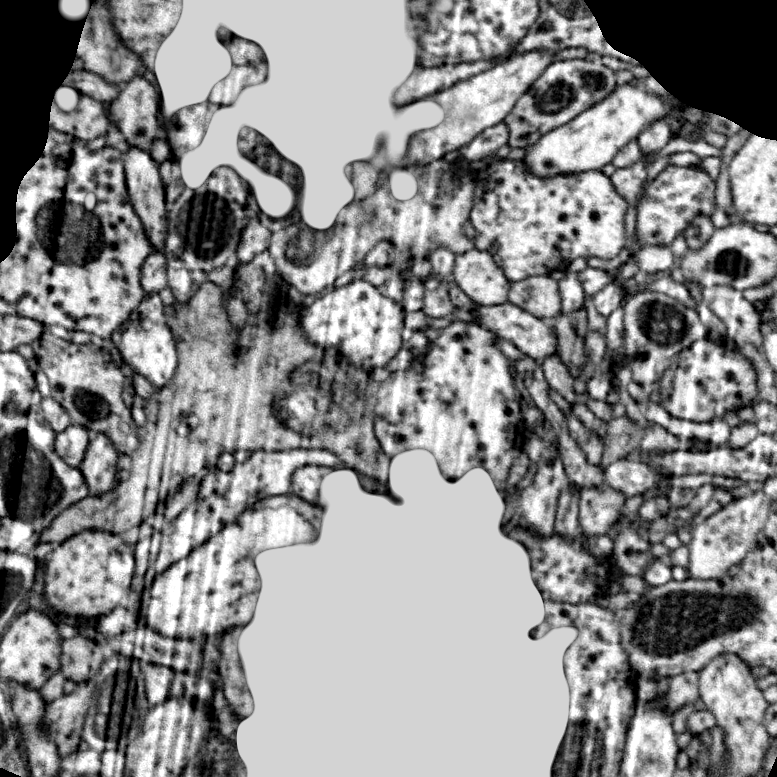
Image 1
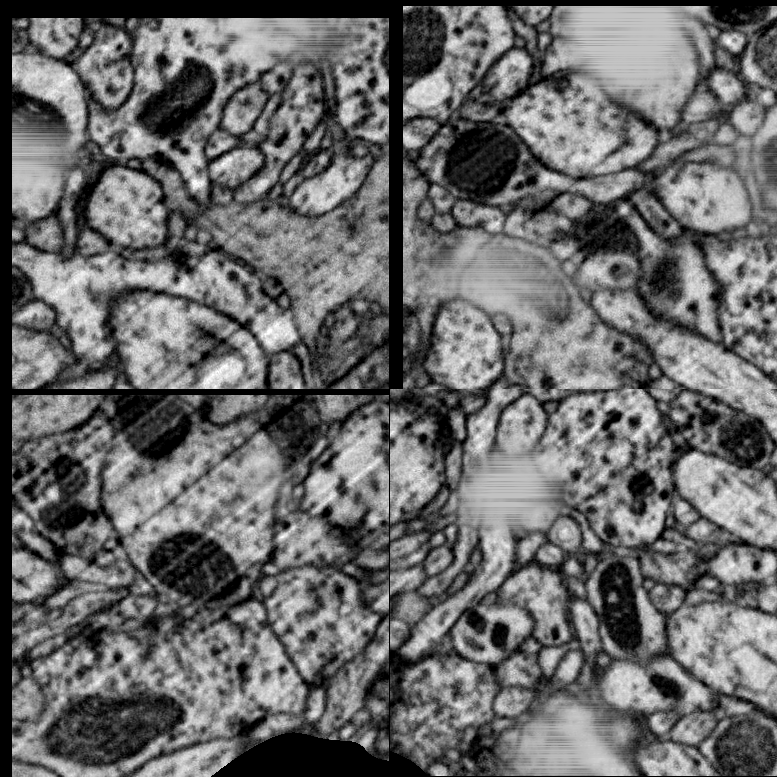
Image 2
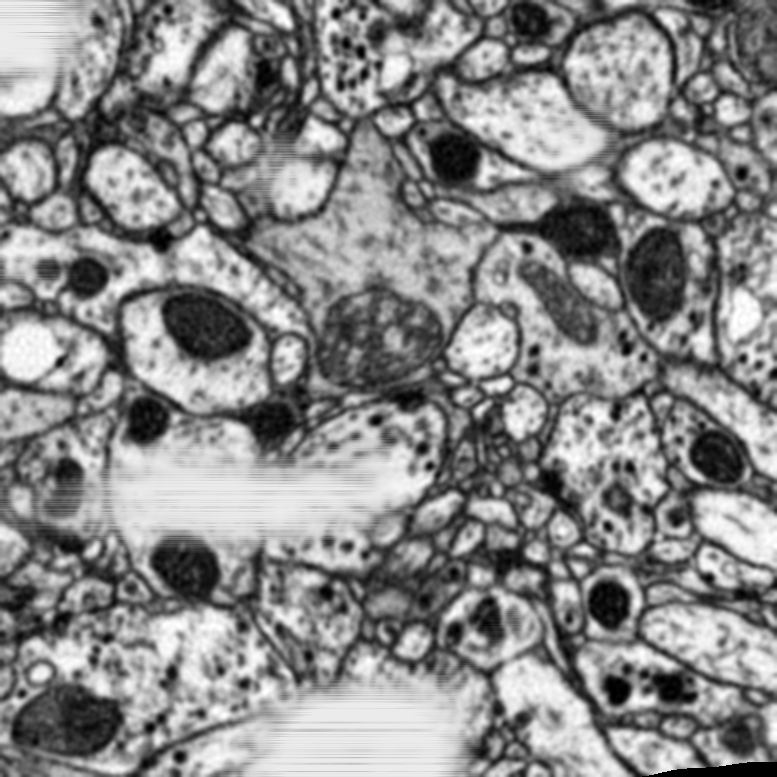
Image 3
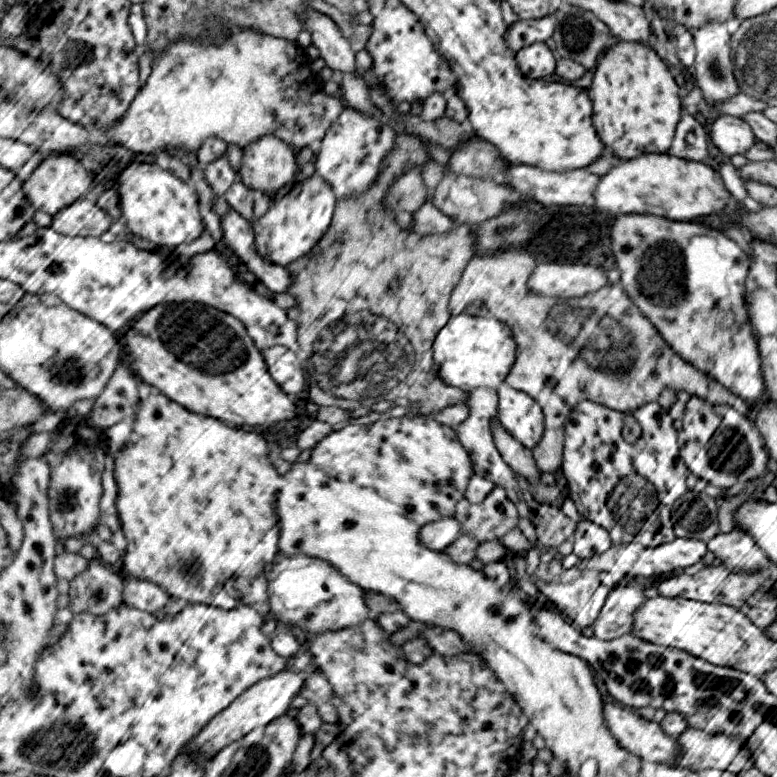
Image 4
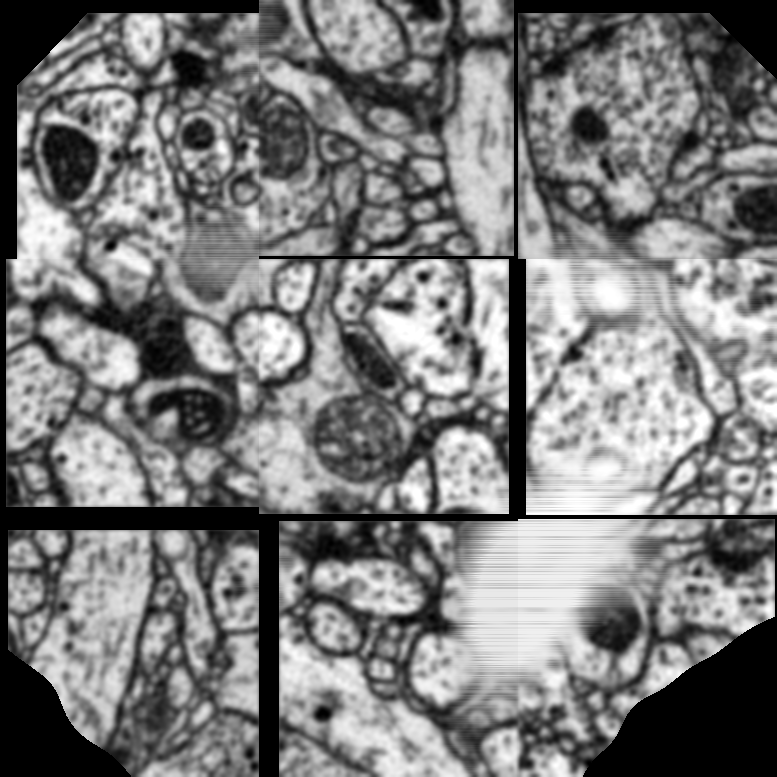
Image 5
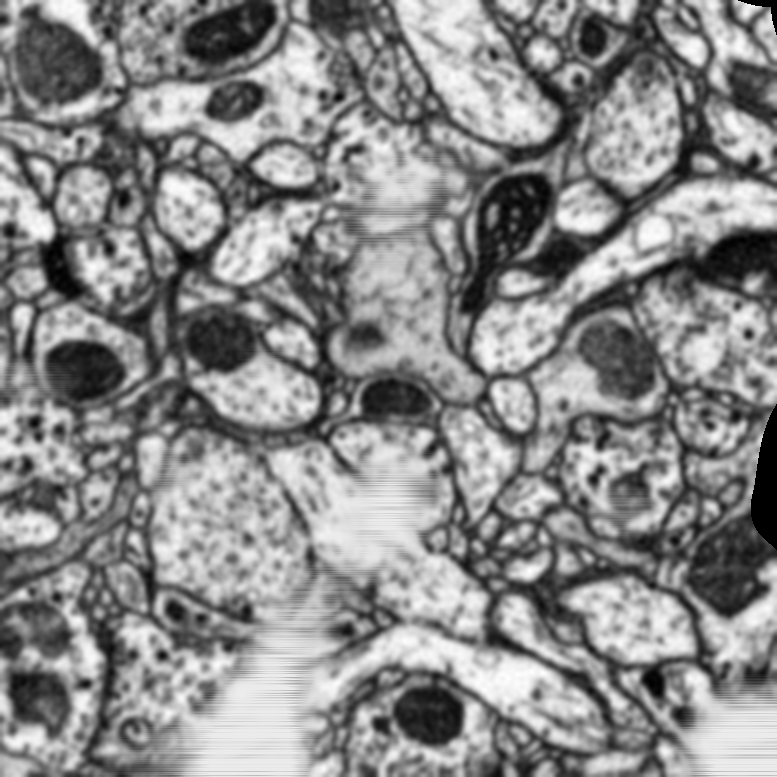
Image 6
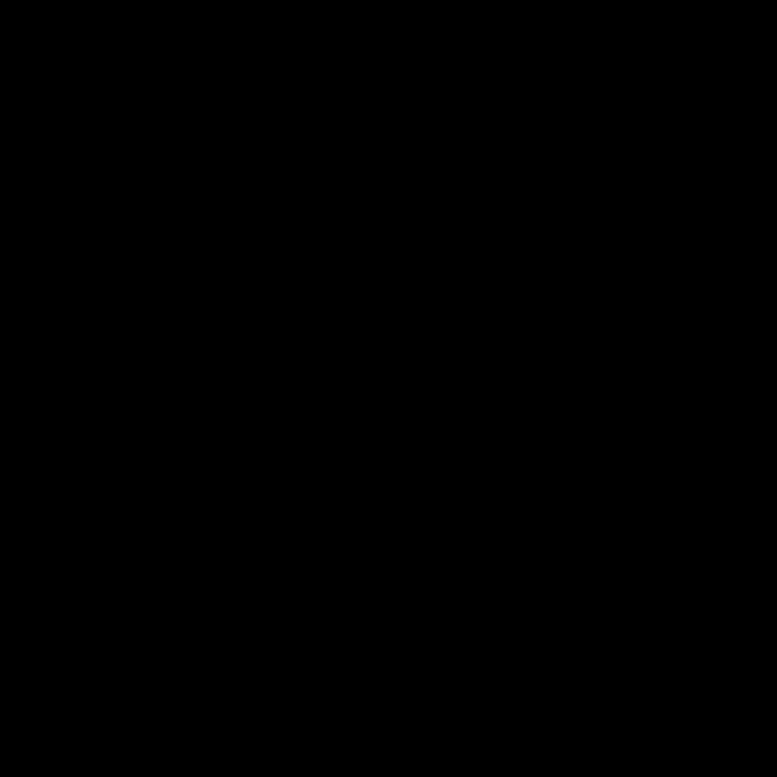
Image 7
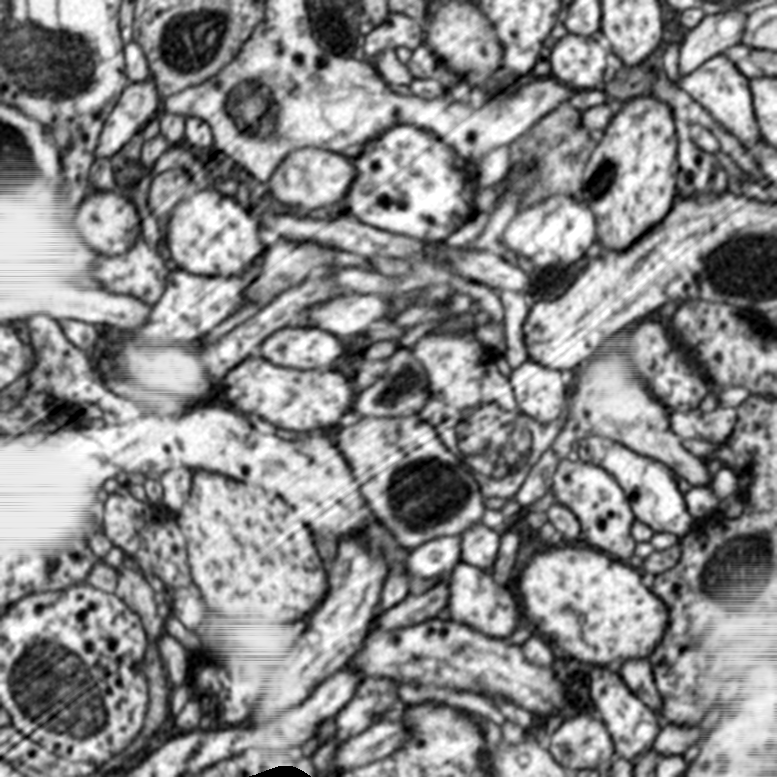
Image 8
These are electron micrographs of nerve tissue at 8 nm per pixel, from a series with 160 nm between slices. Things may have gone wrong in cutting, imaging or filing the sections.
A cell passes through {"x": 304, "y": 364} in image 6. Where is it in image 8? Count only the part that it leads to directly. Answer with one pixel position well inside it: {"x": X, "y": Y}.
{"x": 305, "y": 349}

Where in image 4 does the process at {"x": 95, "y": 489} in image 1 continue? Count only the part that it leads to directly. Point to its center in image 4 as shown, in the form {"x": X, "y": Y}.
{"x": 268, "y": 164}

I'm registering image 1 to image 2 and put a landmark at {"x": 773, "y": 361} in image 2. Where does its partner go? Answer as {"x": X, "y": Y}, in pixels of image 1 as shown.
{"x": 509, "y": 37}

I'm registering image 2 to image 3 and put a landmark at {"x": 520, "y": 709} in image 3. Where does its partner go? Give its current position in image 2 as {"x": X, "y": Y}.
{"x": 528, "y": 703}

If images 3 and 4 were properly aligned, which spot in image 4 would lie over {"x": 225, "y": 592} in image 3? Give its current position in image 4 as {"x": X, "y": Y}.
{"x": 221, "y": 584}

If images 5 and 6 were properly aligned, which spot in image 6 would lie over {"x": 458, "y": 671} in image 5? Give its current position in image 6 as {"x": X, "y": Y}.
{"x": 161, "y": 210}

